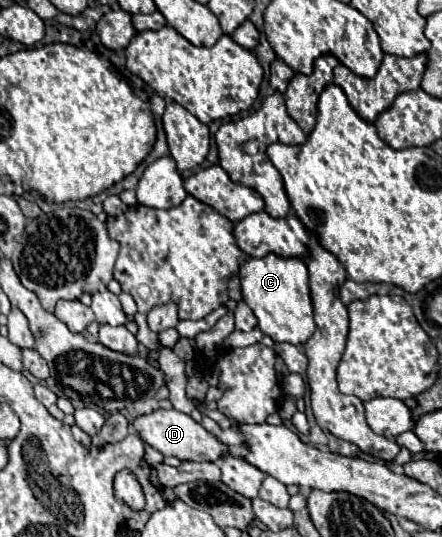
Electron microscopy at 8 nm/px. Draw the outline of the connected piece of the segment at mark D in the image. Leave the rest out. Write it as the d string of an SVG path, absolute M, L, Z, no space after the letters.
M157 409L153 413L141 415L133 421L135 431L139 433L139 437L155 447L157 451L161 451L163 455L173 455L177 459L187 459L187 461L219 461L223 455L229 453L229 447L225 443L221 443L213 433L209 433L201 423L193 421L189 415L181 413L181 411L165 411L165 409Z

